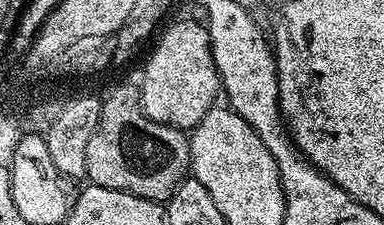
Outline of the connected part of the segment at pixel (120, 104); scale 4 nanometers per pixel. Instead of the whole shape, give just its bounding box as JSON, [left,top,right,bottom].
[86,85,190,204]

